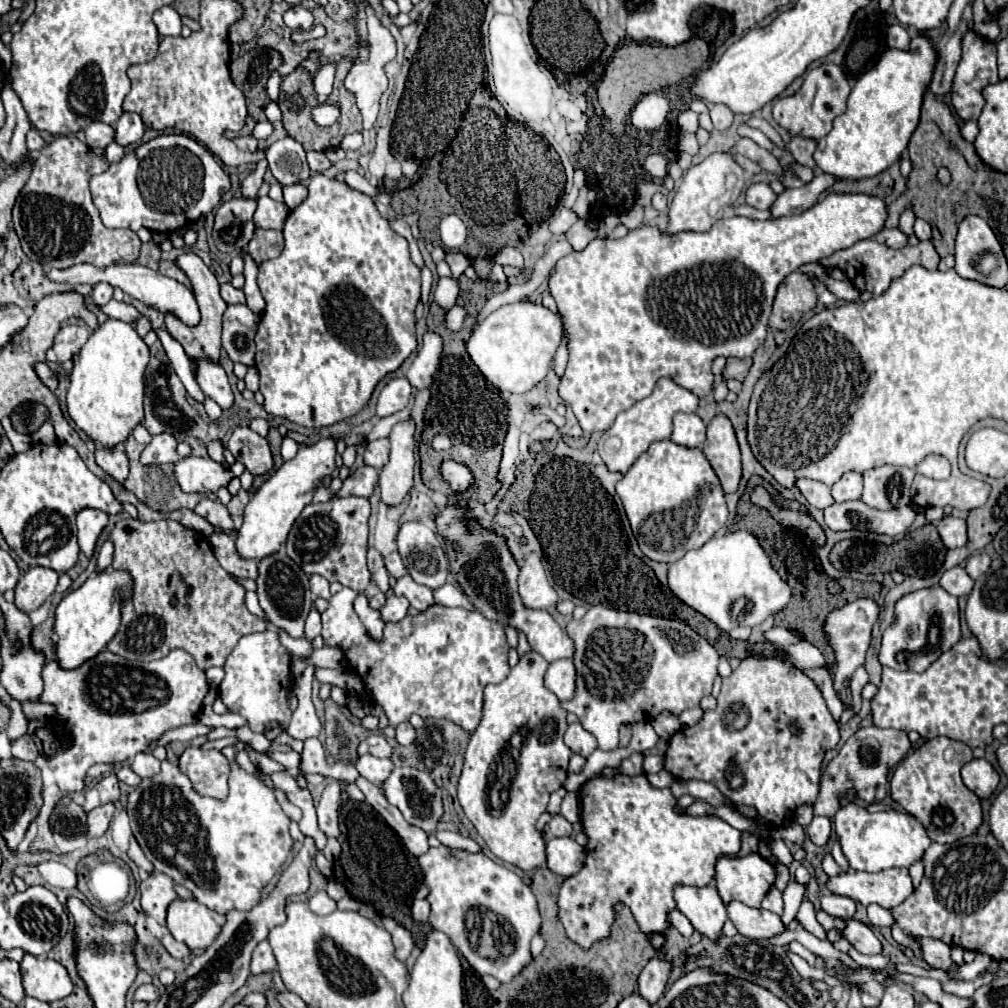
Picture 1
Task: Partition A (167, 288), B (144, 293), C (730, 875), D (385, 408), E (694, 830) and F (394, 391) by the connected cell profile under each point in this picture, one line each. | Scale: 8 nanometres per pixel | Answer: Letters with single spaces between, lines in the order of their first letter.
A B
C
D F
E

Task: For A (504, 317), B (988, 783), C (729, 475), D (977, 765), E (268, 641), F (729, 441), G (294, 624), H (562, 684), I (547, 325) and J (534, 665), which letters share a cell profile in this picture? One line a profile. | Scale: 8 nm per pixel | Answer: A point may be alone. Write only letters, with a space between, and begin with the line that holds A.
A I
B D
C F
E
G
H
J

